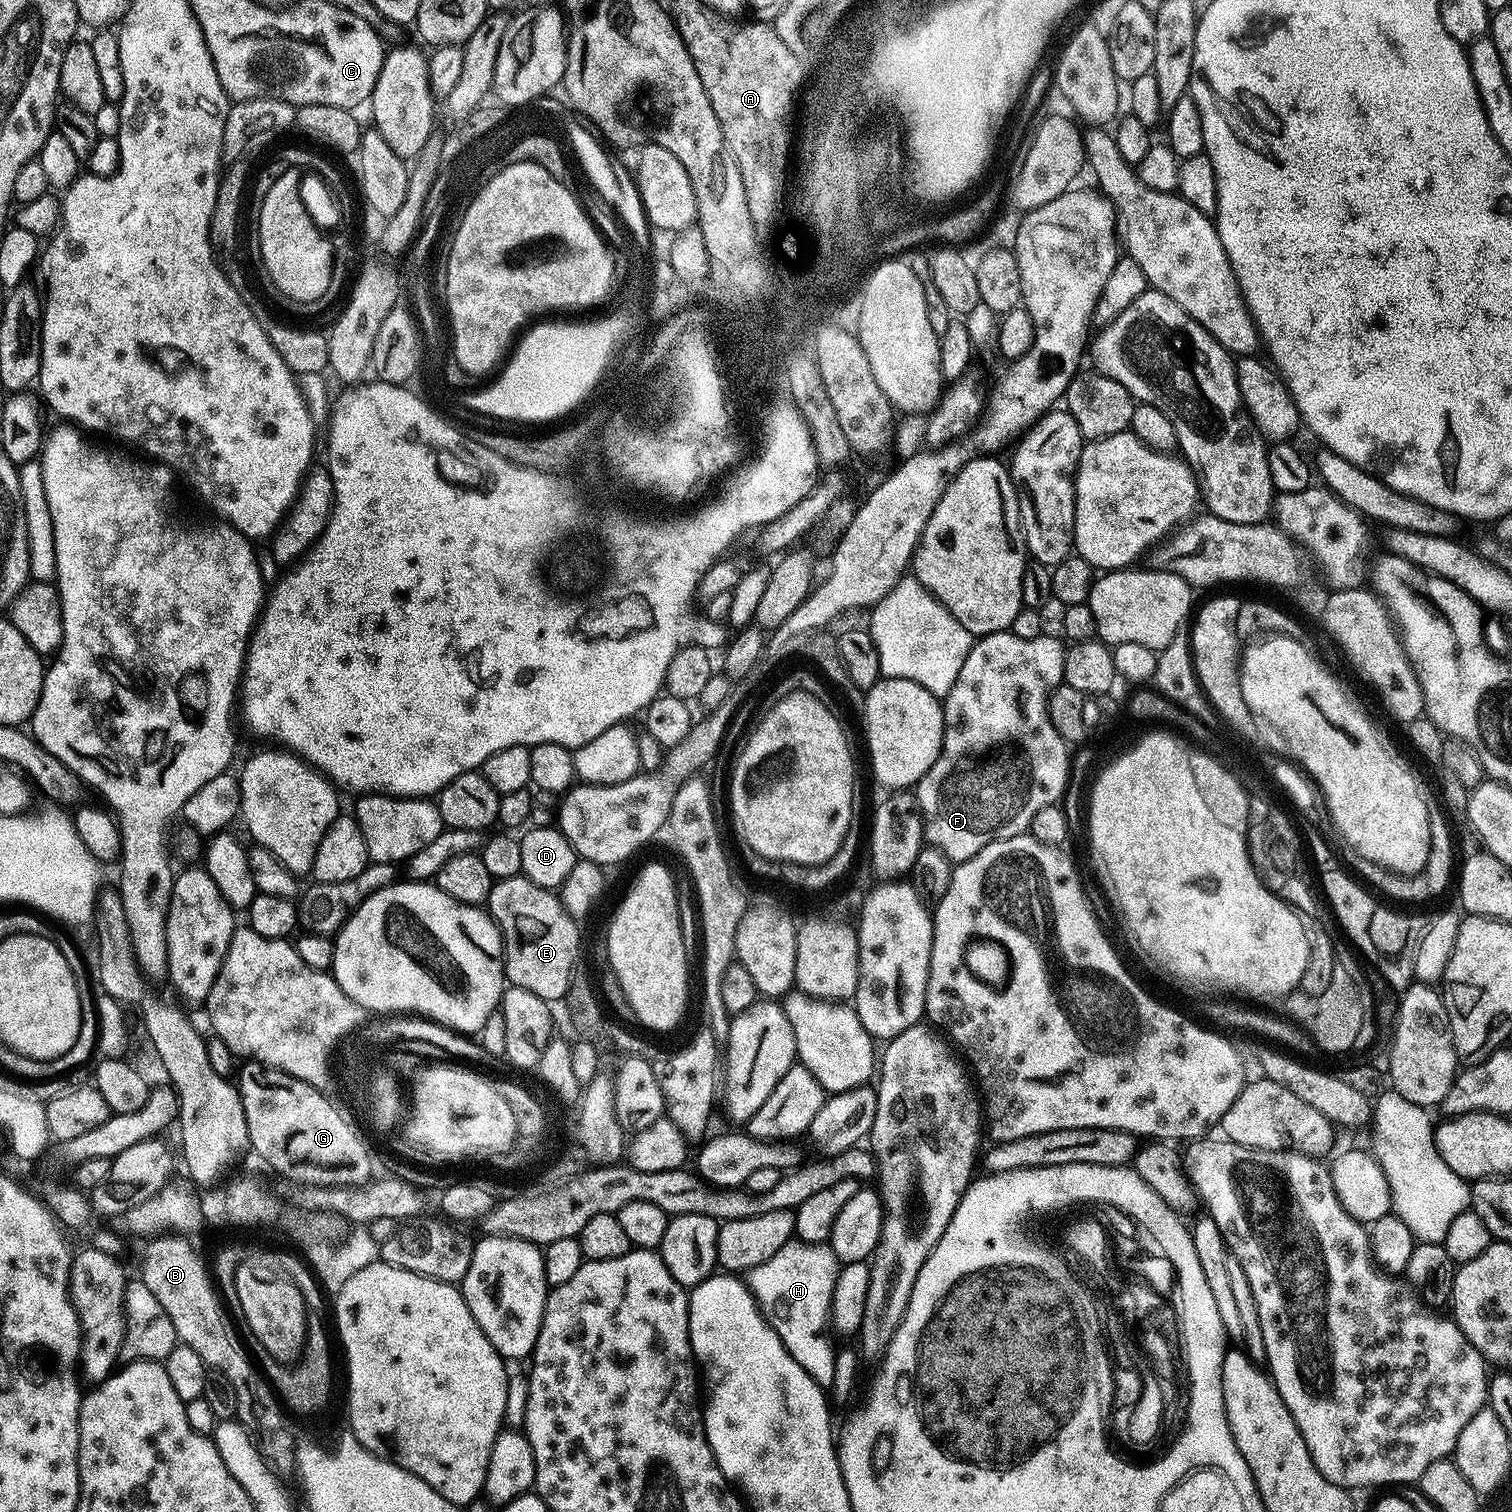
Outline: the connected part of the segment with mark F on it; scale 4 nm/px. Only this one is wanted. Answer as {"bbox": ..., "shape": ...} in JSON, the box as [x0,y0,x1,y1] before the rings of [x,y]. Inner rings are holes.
{"bbox":[914,630,1070,862],"shape":[[[1010,630],[1007,632],[995,632],[989,636],[981,636],[973,643],[970,654],[966,654],[966,662],[962,662],[962,671],[958,673],[958,679],[954,686],[950,686],[950,694],[943,697],[944,705],[944,745],[930,770],[915,785],[914,795],[920,813],[920,819],[924,821],[924,839],[931,847],[941,851],[951,862],[969,860],[978,850],[982,850],[990,842],[1005,840],[1011,836],[1025,835],[1032,827],[1034,814],[1042,810],[1042,806],[1060,804],[1064,798],[1064,792],[1068,789],[1068,773],[1070,771],[1070,759],[1068,752],[1070,745],[1061,738],[1058,730],[1054,730],[1054,722],[1050,722],[1048,713],[1048,696],[1062,683],[1064,679],[1064,653],[1066,644],[1063,639],[1042,634],[1038,638],[1018,638]]]}

